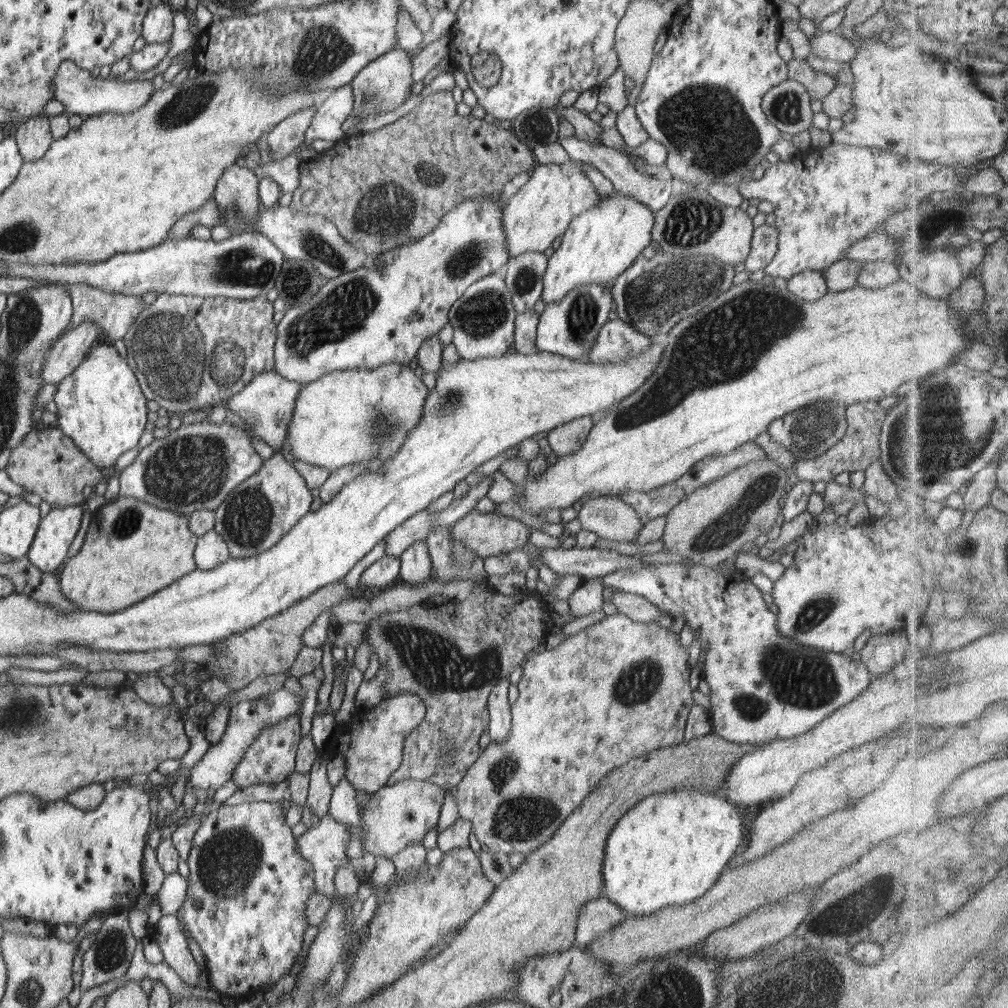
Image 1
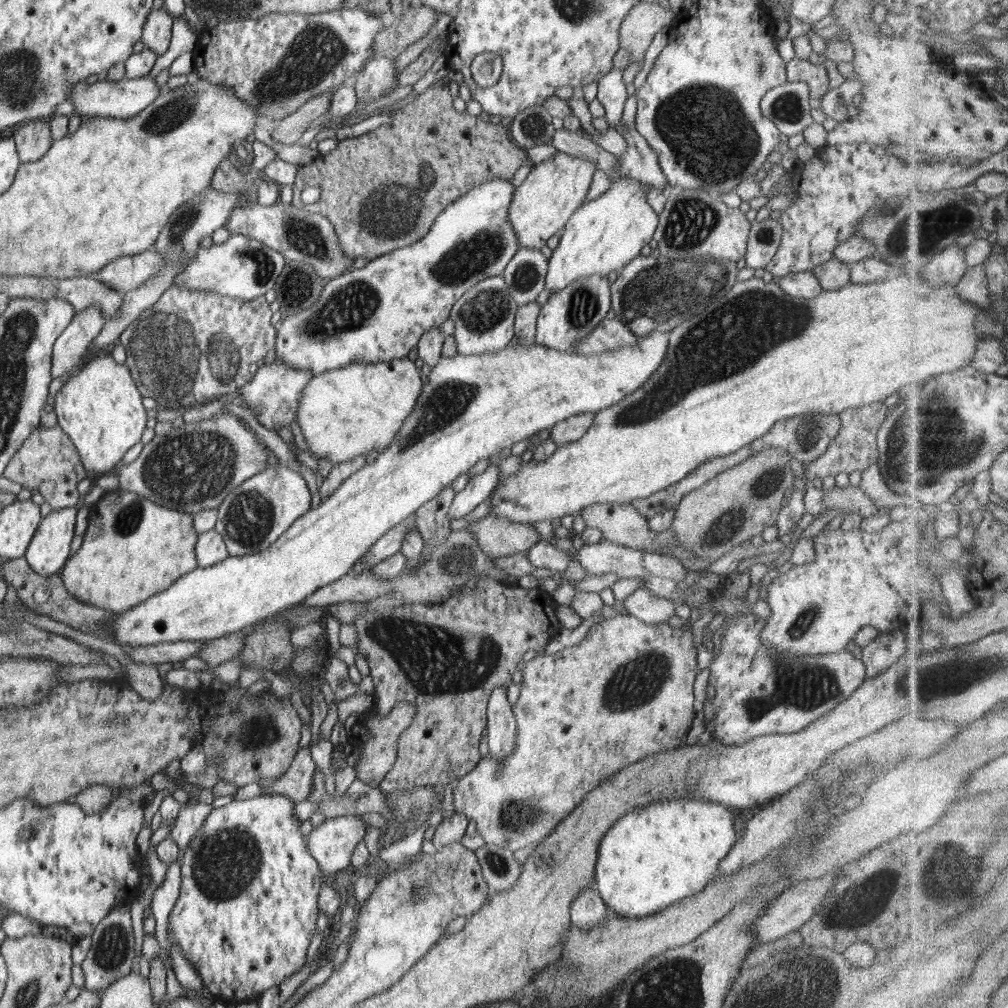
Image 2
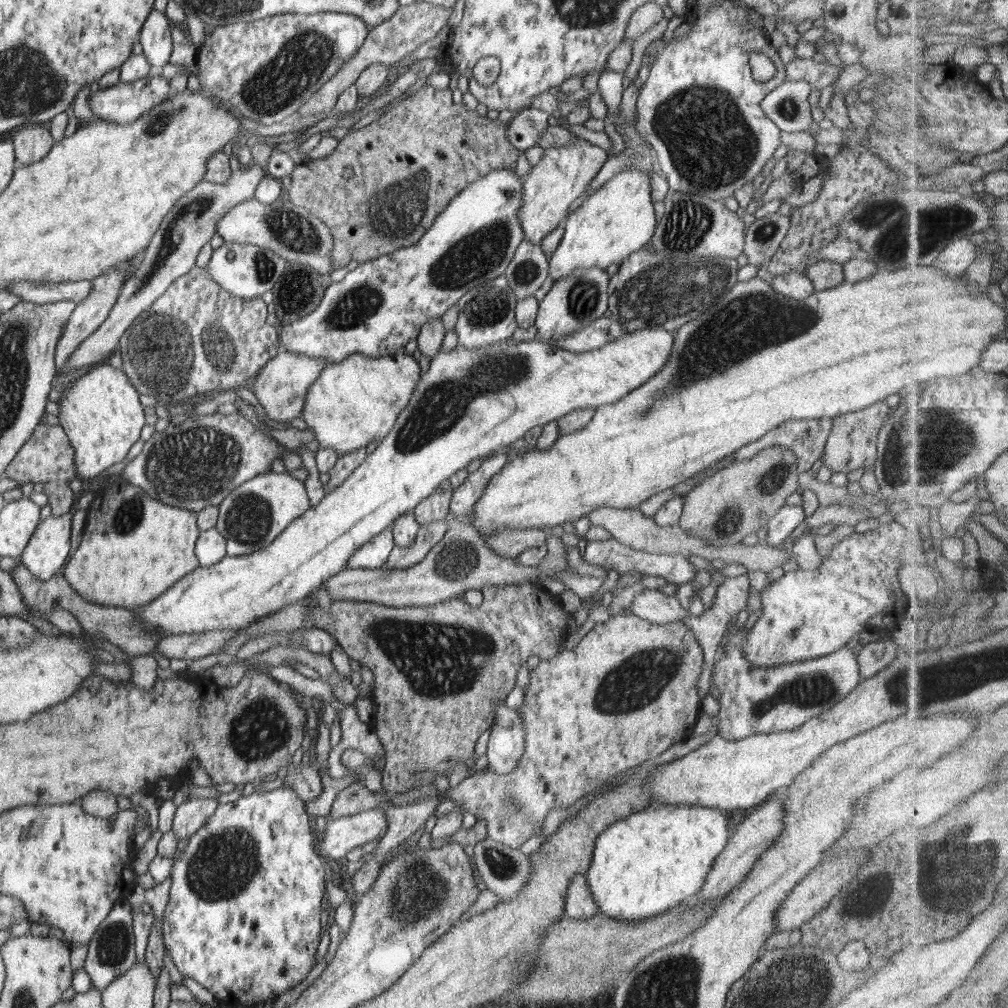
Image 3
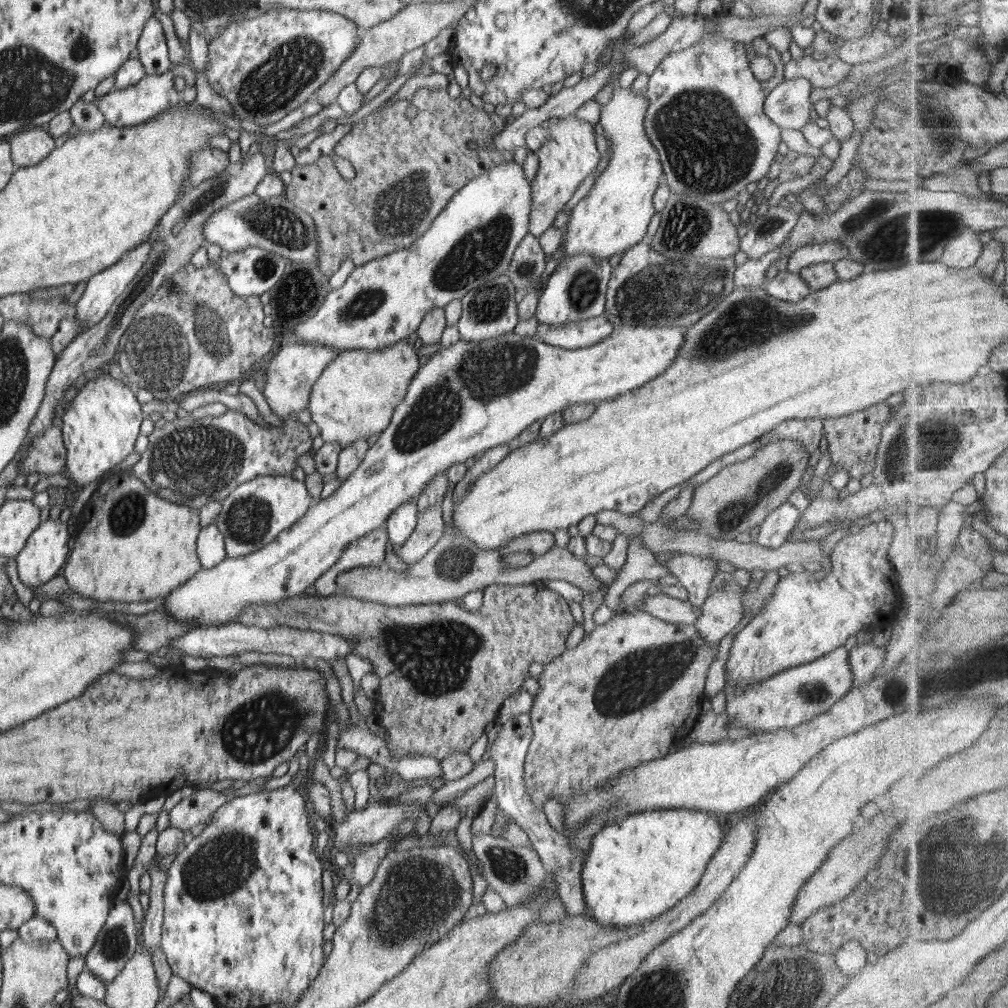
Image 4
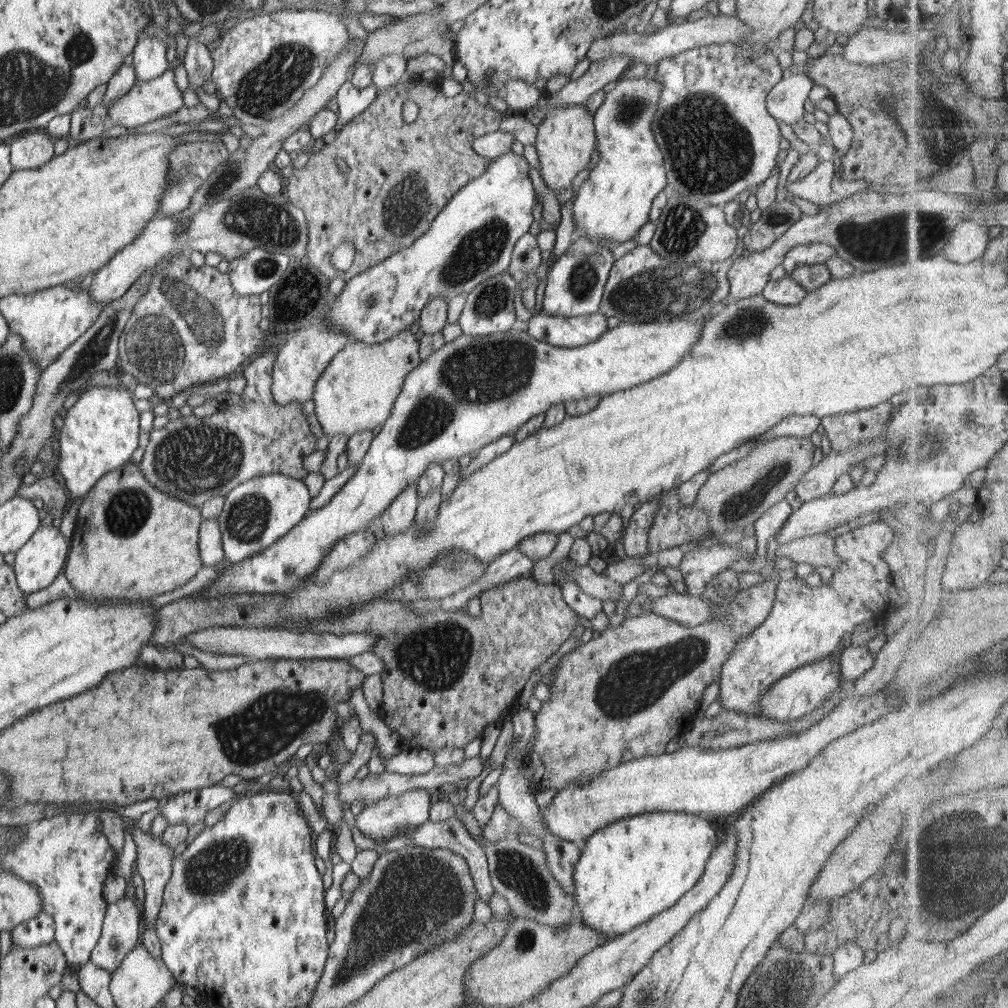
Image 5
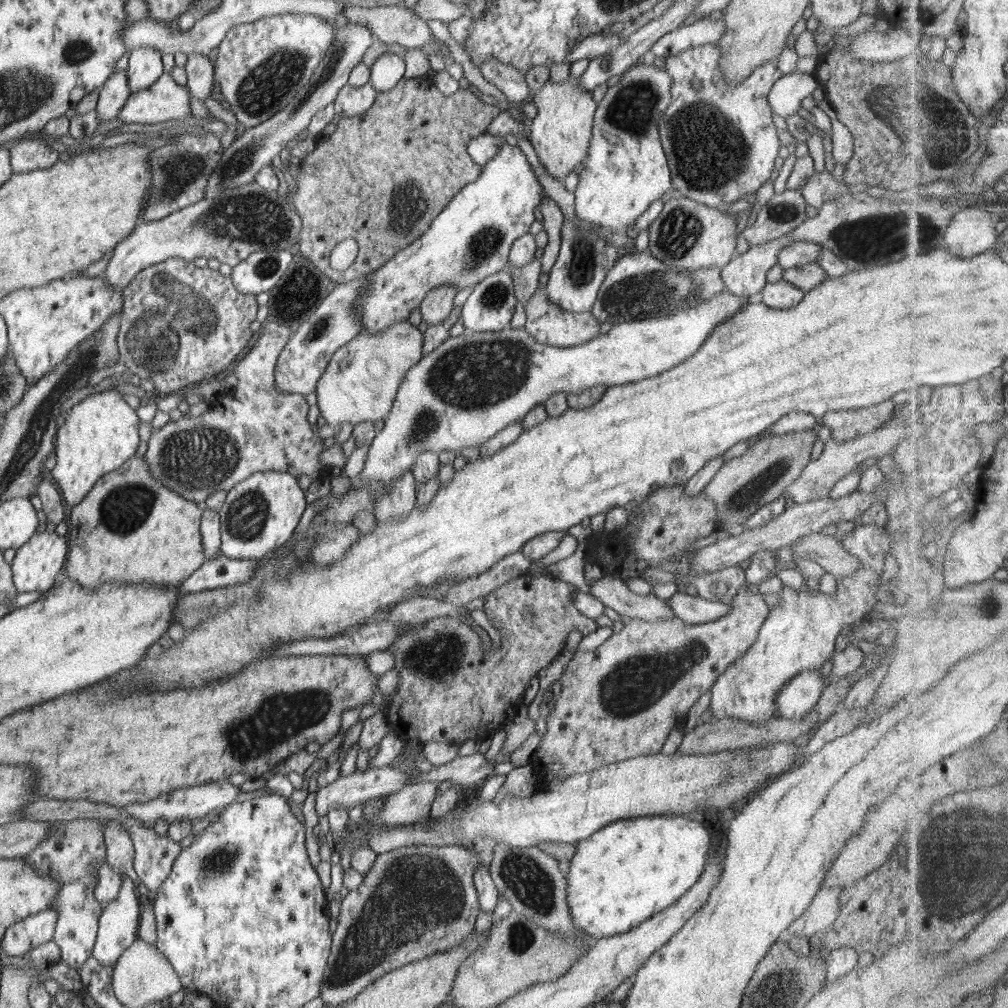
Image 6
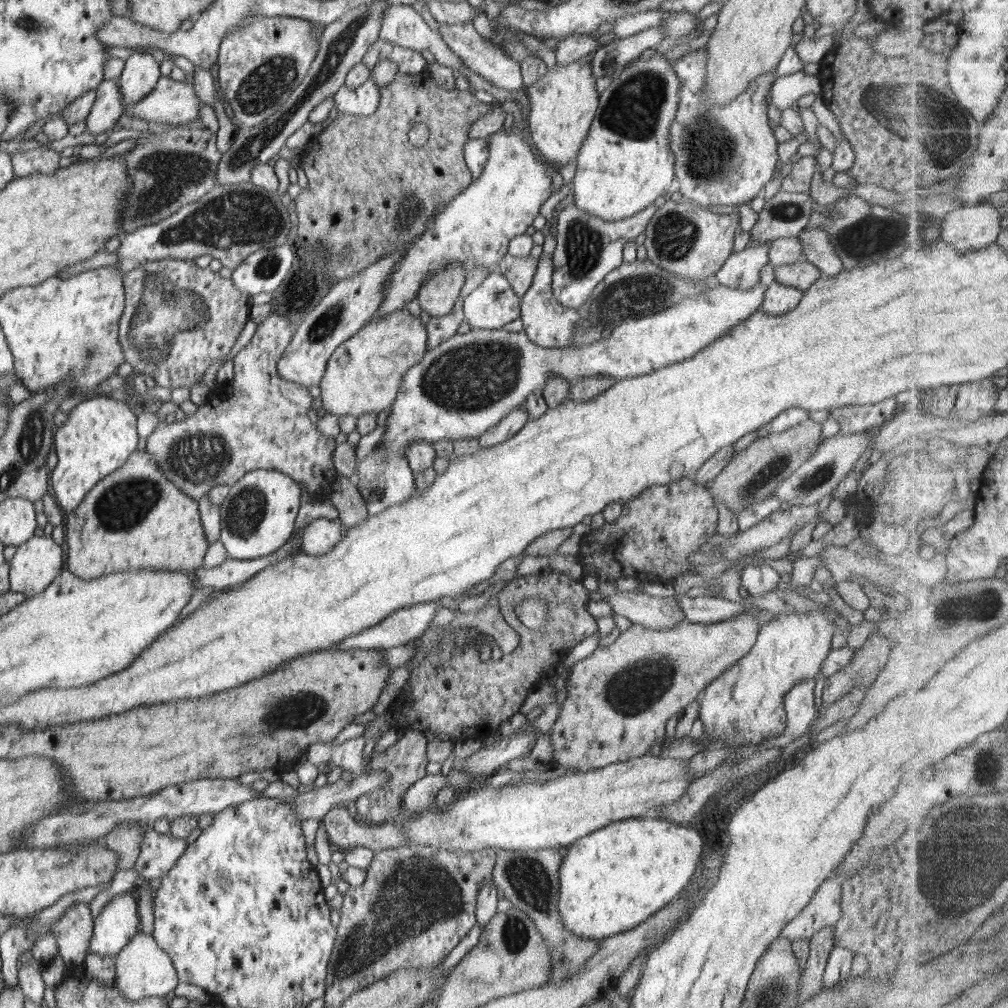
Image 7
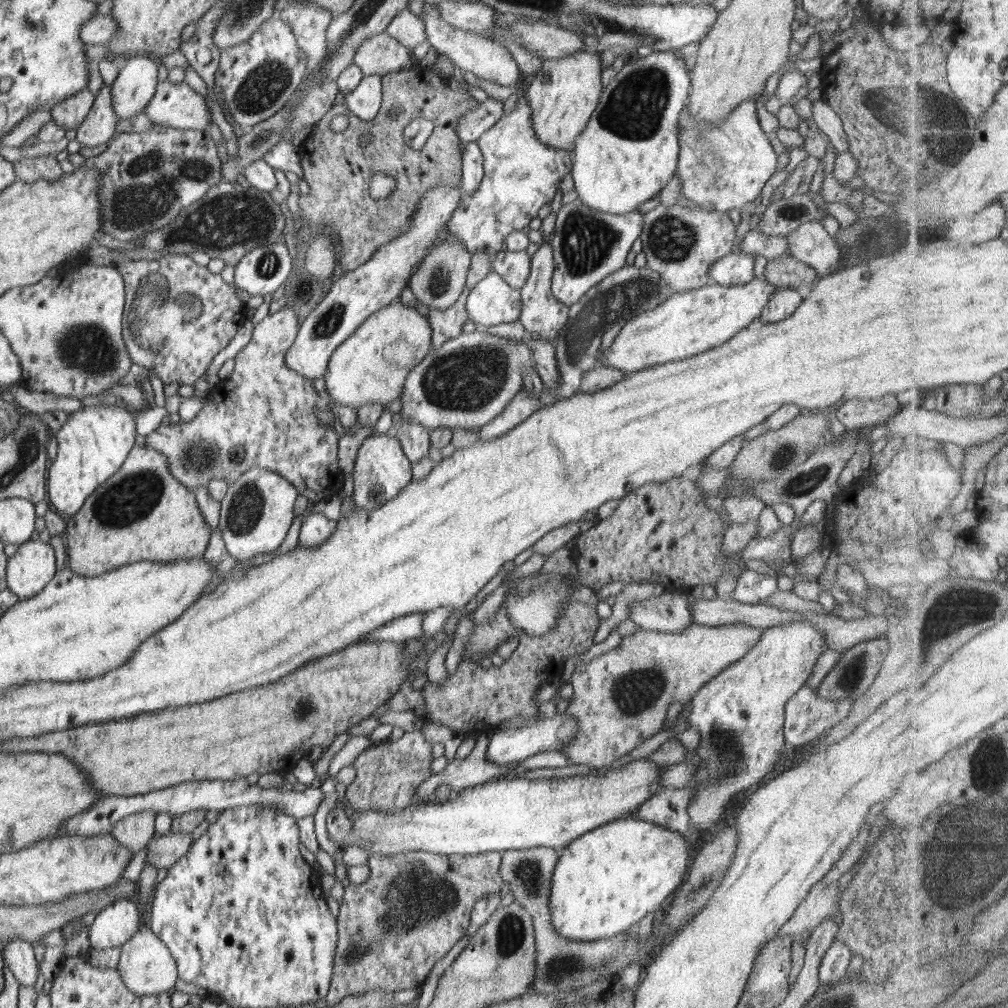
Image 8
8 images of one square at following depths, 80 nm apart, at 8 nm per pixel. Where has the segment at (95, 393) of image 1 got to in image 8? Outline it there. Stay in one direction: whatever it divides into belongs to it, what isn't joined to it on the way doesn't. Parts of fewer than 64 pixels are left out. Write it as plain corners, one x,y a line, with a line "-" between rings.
82,406
55,431
57,457
49,470
49,505
64,519
74,516
85,500
122,466
135,445
135,413
120,406

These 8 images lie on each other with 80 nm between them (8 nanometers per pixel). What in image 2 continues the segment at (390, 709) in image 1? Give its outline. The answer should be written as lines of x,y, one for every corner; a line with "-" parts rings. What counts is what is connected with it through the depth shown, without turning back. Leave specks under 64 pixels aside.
400,701
395,707
385,715
379,715
375,711
365,714
363,725
367,730
368,740
364,744
351,745
360,749
360,759
355,766
356,779
360,780
370,787
378,788
382,783
384,776
388,775
390,769
394,767
396,761
396,745
398,737
412,724
417,708
410,701

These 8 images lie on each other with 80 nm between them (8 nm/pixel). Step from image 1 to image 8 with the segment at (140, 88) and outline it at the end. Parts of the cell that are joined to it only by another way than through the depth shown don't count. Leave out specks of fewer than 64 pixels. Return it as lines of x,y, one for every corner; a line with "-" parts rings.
168,79
157,83
156,92
144,107
143,112
155,125
173,129
204,132
208,123
213,121
212,109
207,105
202,93
194,90
189,84
173,83

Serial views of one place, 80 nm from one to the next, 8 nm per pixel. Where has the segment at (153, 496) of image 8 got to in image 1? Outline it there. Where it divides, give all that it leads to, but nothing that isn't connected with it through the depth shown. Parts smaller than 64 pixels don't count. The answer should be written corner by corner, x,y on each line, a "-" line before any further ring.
119,496
92,512
84,544
58,573
61,591
80,611
113,613
127,609
194,572
197,569
193,557
196,544
197,537
189,529
188,515
158,508
131,496

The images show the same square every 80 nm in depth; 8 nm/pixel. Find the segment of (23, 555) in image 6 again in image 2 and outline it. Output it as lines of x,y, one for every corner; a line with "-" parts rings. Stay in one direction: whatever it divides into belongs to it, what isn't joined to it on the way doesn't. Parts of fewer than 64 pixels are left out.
75,507
58,509
42,520
24,556
38,574
56,574
67,563
77,512

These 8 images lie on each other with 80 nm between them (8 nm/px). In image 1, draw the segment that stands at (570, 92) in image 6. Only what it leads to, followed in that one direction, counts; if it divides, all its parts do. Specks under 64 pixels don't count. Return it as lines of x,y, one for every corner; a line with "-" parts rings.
570,160
564,164
537,164
529,180
510,197
503,209
501,223
510,259
525,252
548,250
555,238
563,236
572,219
601,201
595,190
590,179

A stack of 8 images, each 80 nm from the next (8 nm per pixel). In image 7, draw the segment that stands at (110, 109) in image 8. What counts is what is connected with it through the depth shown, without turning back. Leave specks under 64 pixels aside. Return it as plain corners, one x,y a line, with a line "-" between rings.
119,79
103,80
96,88
96,98
87,116
87,132
102,140
124,113
123,94

